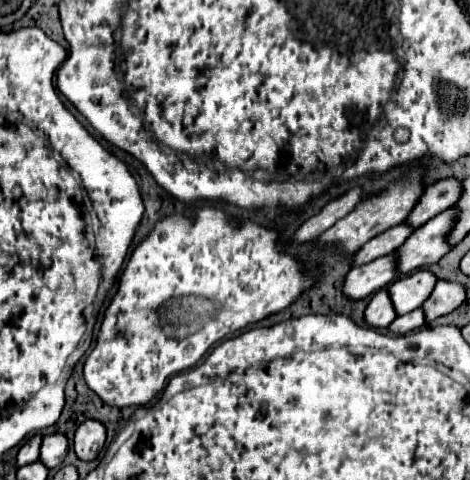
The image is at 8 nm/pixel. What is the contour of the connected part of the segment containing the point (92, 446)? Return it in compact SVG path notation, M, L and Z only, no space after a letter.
M85 420L77 430L75 430L75 440L73 448L79 460L95 460L101 448L105 446L105 426L97 420Z

